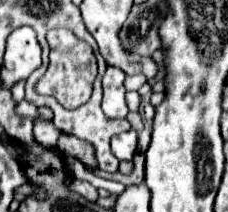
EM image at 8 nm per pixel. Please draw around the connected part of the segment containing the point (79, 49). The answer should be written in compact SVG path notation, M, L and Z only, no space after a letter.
M52 29L48 33L48 43L50 43L50 67L38 81L36 91L56 97L68 109L84 105L90 99L92 83L96 79L96 59L92 55L92 49L86 47L84 41L76 39L66 29Z

